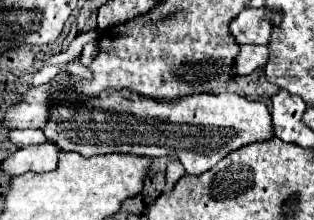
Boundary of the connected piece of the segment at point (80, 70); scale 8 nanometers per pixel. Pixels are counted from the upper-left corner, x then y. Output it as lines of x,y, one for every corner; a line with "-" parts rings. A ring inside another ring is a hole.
70,62
66,64
60,74
50,82
50,116
46,126
42,128
44,136
48,142
56,144
62,152
78,152
82,156
92,156
92,154
136,154
136,156
172,156
180,158
184,164
186,172
192,176
200,176
212,166
216,166
226,154
232,150
252,144
256,140
268,140
272,138
272,118
264,102
248,102
246,98
234,94
234,92
224,92
224,94
194,94
194,96
184,96
184,98
174,98
174,100
154,100
154,98
144,98
144,94
138,94
134,90
122,88
122,90
104,90
98,96
88,96
82,94
72,78
92,78
92,72
80,64
80,62

